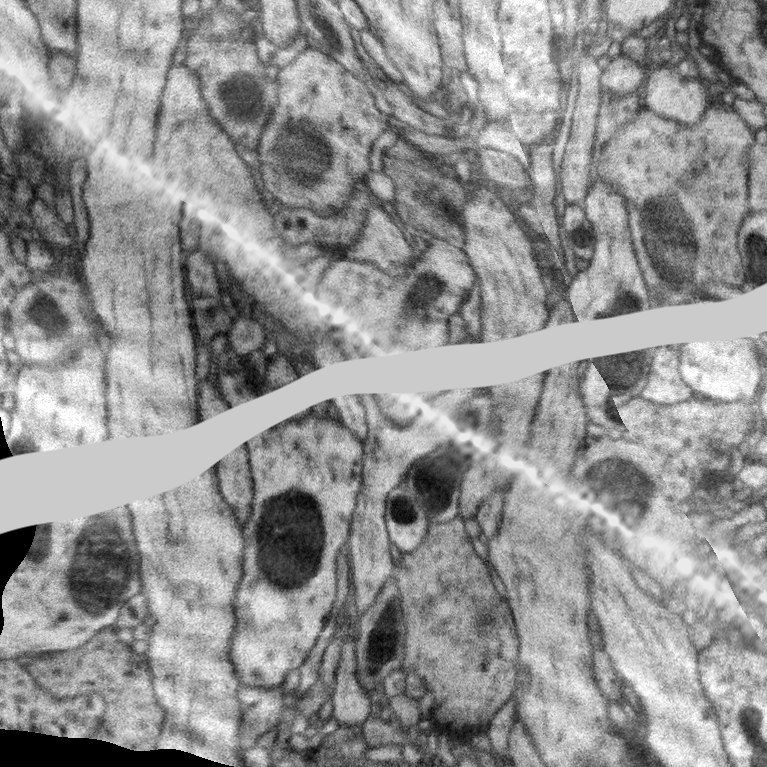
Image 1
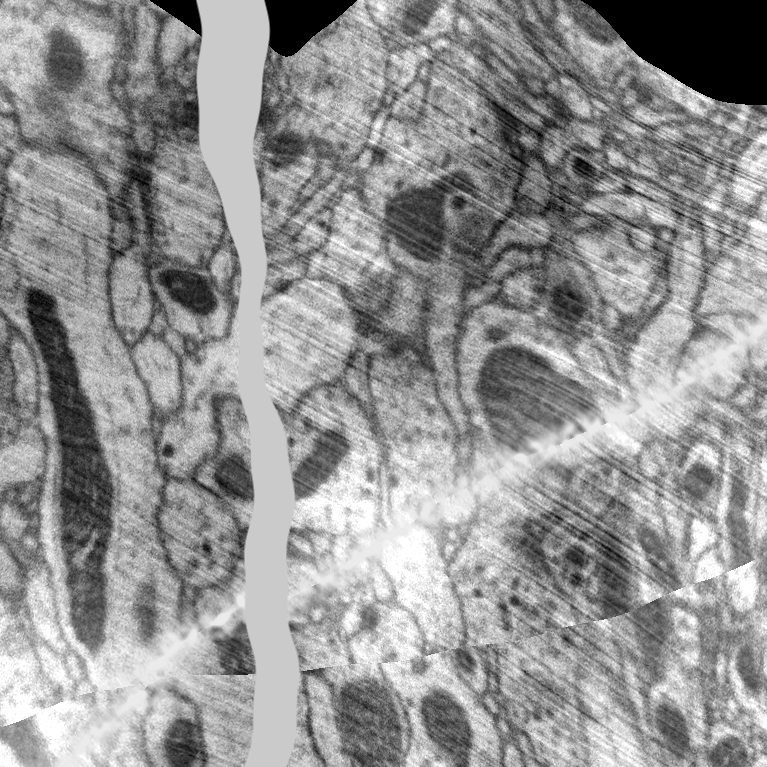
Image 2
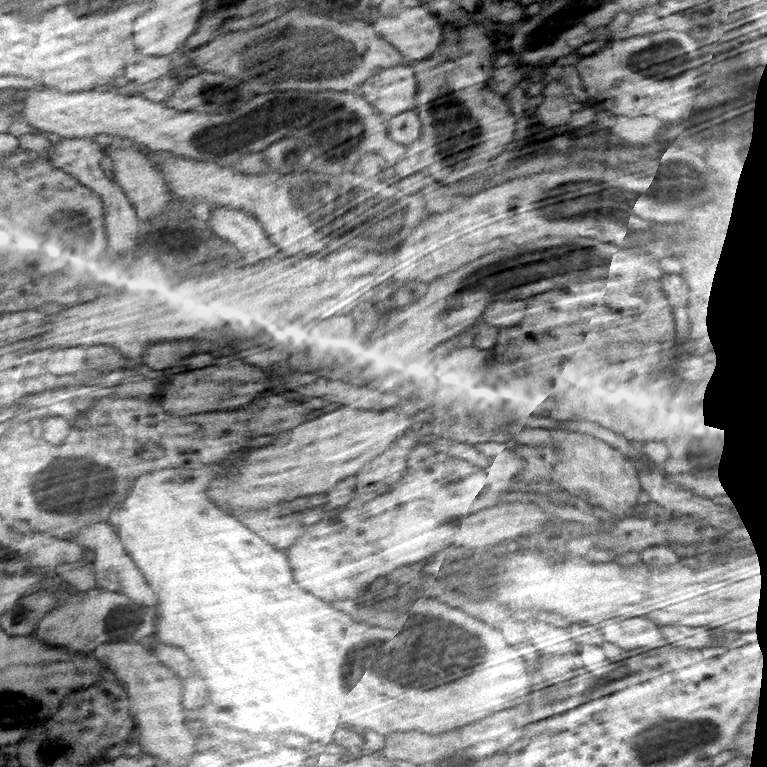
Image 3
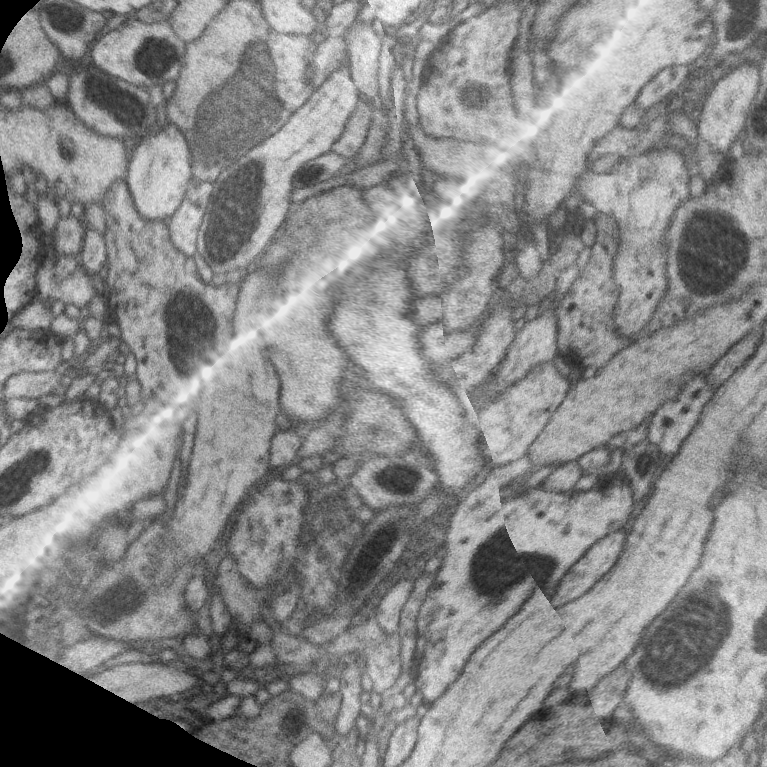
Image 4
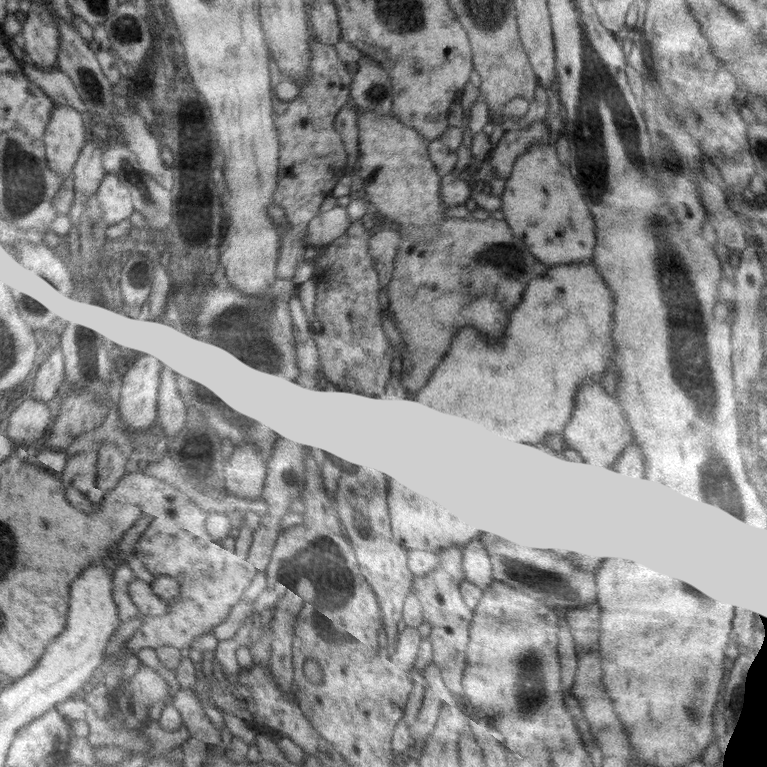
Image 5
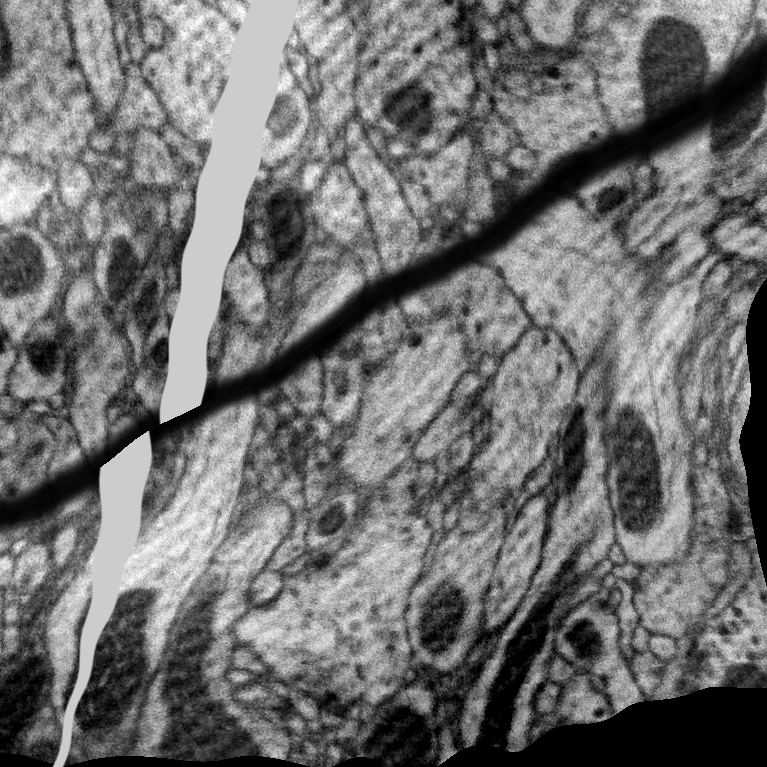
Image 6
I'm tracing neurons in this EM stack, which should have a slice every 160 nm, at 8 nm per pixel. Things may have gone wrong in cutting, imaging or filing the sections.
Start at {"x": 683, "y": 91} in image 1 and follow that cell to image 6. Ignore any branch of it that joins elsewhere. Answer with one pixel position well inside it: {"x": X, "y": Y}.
{"x": 4, "y": 189}

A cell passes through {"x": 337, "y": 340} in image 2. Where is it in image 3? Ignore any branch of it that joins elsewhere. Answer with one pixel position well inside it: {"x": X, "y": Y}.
{"x": 288, "y": 662}

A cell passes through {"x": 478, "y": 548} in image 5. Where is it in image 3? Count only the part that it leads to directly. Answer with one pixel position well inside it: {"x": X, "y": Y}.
{"x": 116, "y": 571}

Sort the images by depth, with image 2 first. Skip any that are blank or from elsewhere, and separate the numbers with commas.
2, 5, 6, 3, 4, 1

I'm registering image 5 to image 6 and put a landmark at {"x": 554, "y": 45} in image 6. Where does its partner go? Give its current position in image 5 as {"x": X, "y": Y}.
{"x": 436, "y": 677}

